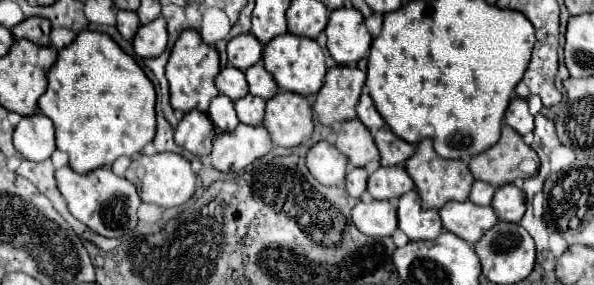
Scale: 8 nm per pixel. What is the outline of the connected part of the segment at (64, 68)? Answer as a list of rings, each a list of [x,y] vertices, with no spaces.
[[[79,32],[75,40],[61,48],[55,64],[47,72],[47,90],[39,98],[39,110],[51,118],[55,126],[55,144],[61,152],[69,154],[69,166],[87,174],[99,166],[111,166],[119,156],[135,158],[141,148],[155,136],[155,88],[139,64],[125,54],[107,34],[103,32]]]

